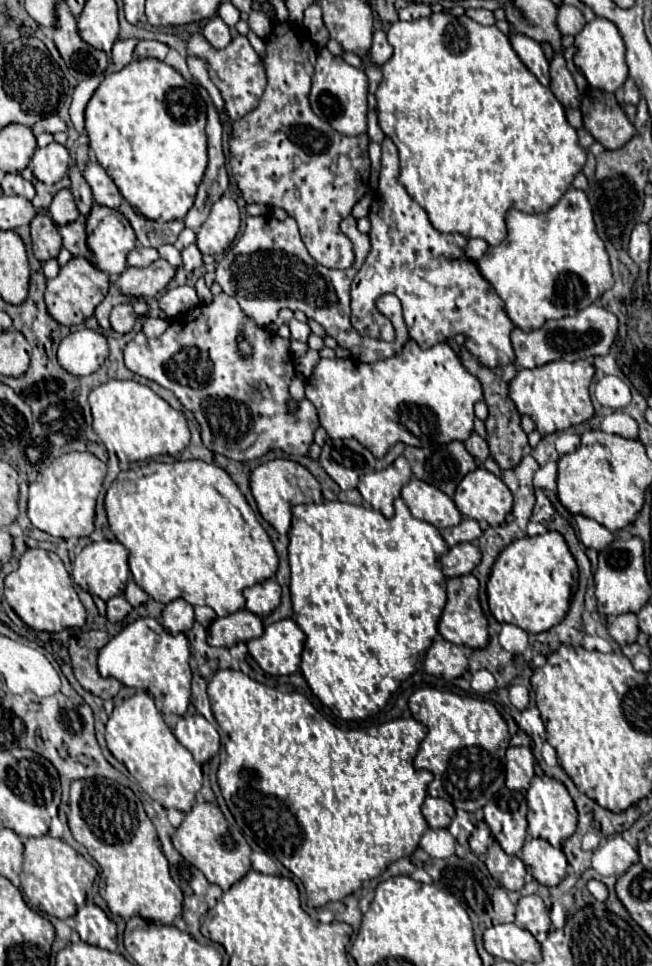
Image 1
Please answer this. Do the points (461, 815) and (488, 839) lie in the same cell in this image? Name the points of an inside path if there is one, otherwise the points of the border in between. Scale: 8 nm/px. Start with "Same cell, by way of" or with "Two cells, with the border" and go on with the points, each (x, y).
Two cells, with the border (467, 848), (469, 845), (469, 838), (472, 835), (474, 828), (476, 827), (476, 820)

